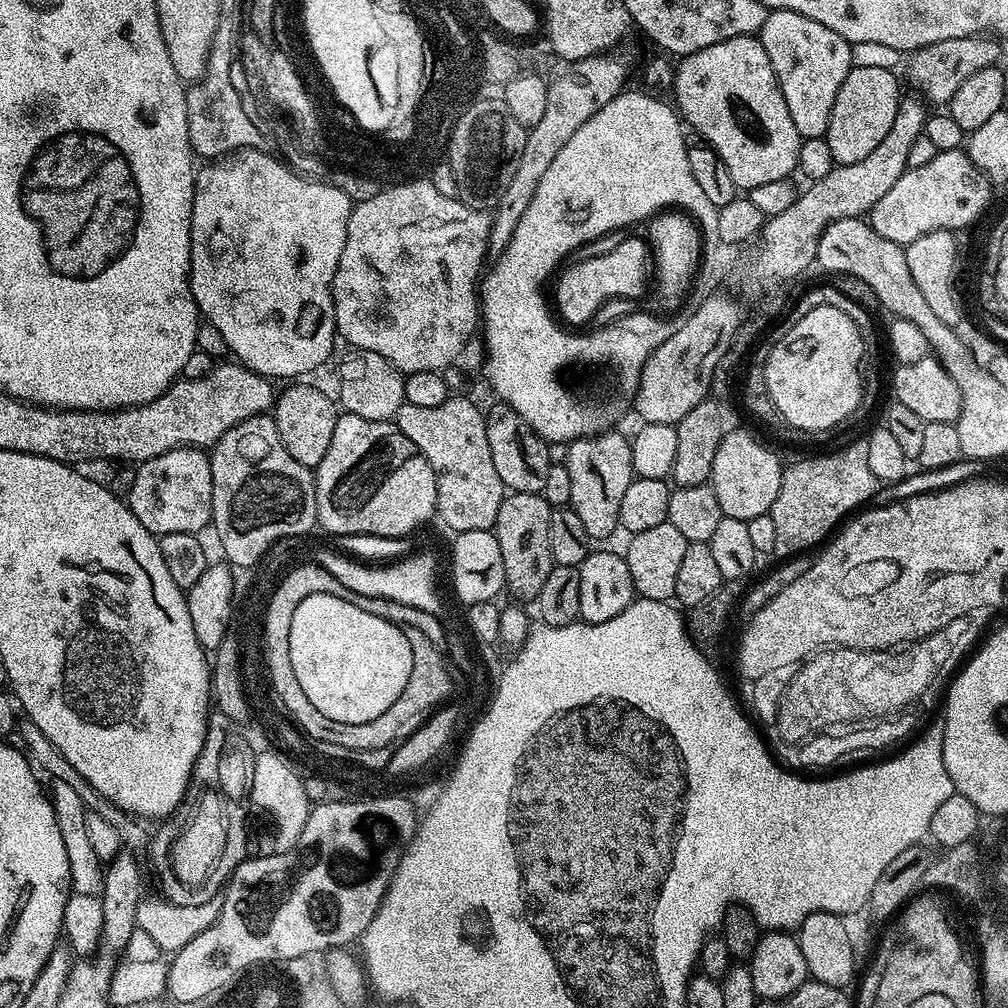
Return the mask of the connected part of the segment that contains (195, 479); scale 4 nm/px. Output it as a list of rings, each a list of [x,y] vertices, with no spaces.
[[[175,448],[166,454],[158,454],[158,458],[143,461],[136,468],[134,486],[126,494],[126,503],[138,522],[157,537],[175,532],[203,533],[212,518],[212,461],[209,453],[199,448]]]

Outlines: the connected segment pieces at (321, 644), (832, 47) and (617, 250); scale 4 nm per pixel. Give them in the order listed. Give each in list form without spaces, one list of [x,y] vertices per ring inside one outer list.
[[[323,592],[317,598],[311,601],[305,601],[304,605],[296,611],[296,621],[292,627],[292,661],[296,664],[296,676],[298,678],[298,686],[302,686],[307,696],[312,696],[314,706],[318,706],[318,710],[322,710],[322,714],[326,714],[326,718],[334,718],[334,722],[342,722],[343,724],[361,724],[362,722],[370,722],[374,718],[378,718],[378,714],[382,714],[386,710],[390,710],[390,706],[394,706],[394,702],[402,694],[402,690],[406,690],[406,678],[410,678],[410,670],[412,669],[412,651],[410,650],[410,642],[408,641],[408,633],[401,625],[392,624],[388,620],[382,619],[381,616],[370,614],[366,610],[362,610],[359,603],[343,600],[340,594],[330,595]]]
[[[788,8],[769,11],[766,22],[762,22],[760,27],[758,39],[762,42],[762,46],[770,58],[772,69],[778,78],[778,86],[782,90],[782,98],[786,98],[790,118],[794,121],[800,137],[806,140],[819,136],[827,137],[830,110],[834,110],[834,98],[838,98],[838,86],[842,86],[842,82],[846,82],[846,74],[853,67],[852,45],[838,34],[834,34],[834,30],[826,30],[826,26],[822,26],[822,22],[814,22],[814,18],[806,18]]]
[[[626,238],[612,250],[586,258],[559,273],[556,284],[556,309],[570,324],[578,326],[590,321],[612,298],[636,298],[650,282],[650,248],[643,238]]]

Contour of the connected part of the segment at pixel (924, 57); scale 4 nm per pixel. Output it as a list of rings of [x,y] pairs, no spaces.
[[[988,34],[979,36],[963,36],[962,38],[946,38],[946,42],[934,42],[927,44],[924,48],[917,48],[915,52],[907,57],[908,80],[913,84],[915,91],[929,105],[944,106],[973,74],[978,74],[978,70],[986,70],[997,63],[1000,56],[999,39]]]

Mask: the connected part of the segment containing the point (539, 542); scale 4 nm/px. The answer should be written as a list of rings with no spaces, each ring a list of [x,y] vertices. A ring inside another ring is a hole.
[[[508,492],[498,506],[495,533],[502,549],[504,583],[507,595],[520,600],[535,601],[554,566],[550,552],[550,518],[553,508],[539,492]]]

